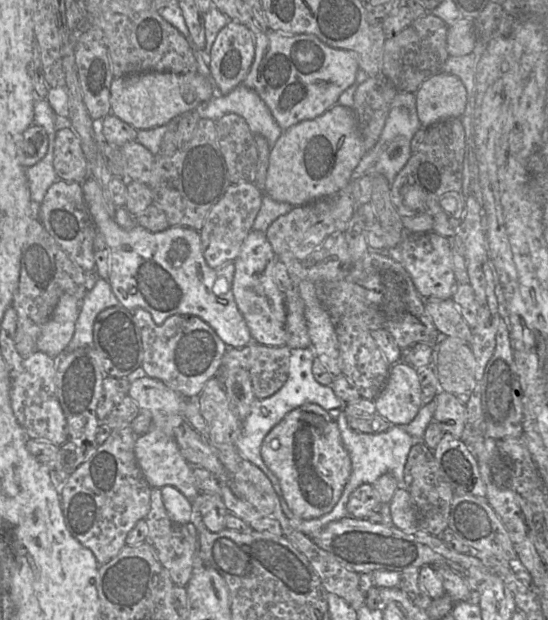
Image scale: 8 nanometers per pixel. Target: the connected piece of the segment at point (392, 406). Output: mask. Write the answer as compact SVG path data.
M402 360L391 365L388 380L374 403L376 413L393 425L410 423L423 405L417 369Z

